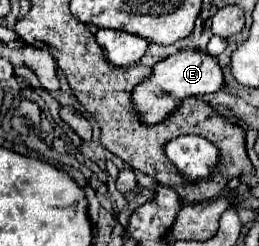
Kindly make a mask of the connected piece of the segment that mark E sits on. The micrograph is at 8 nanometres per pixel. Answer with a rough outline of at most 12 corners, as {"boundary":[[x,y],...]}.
{"boundary":[[180,49],[132,99],[146,123],[224,87],[218,57]]}

